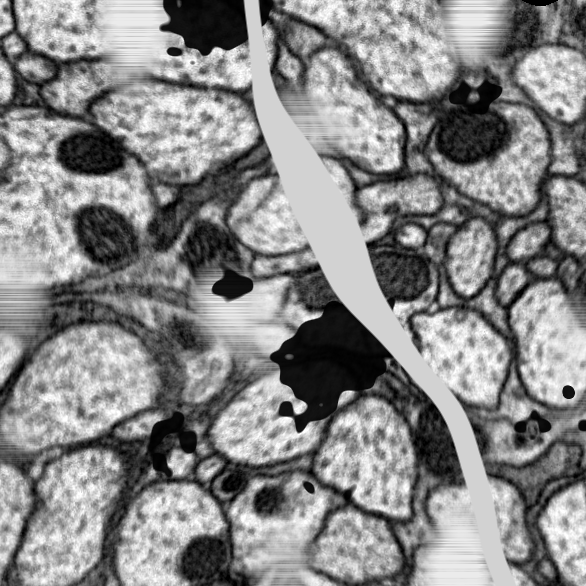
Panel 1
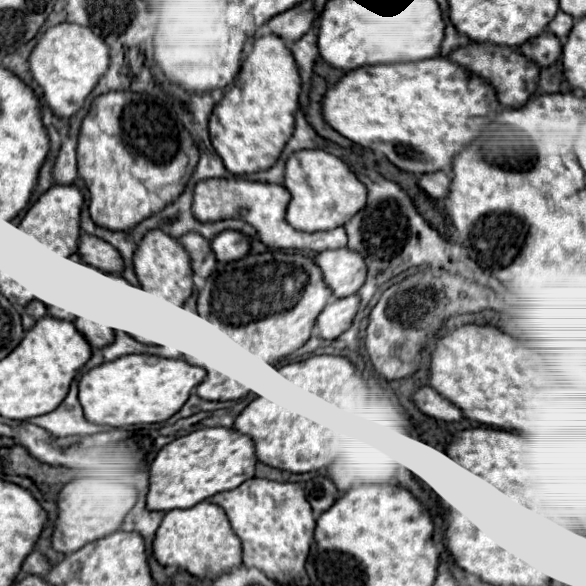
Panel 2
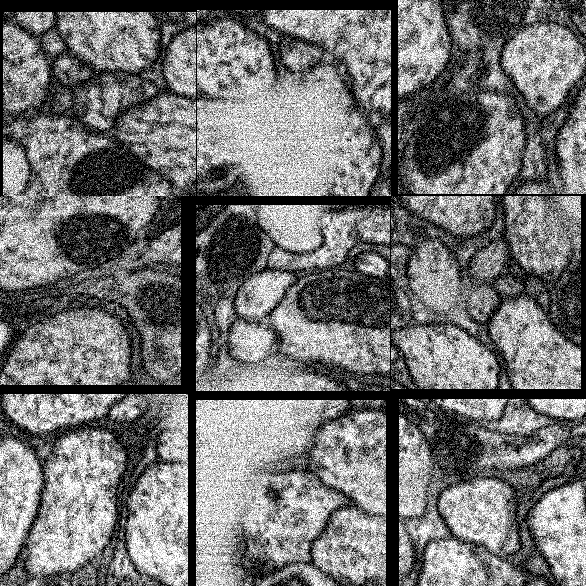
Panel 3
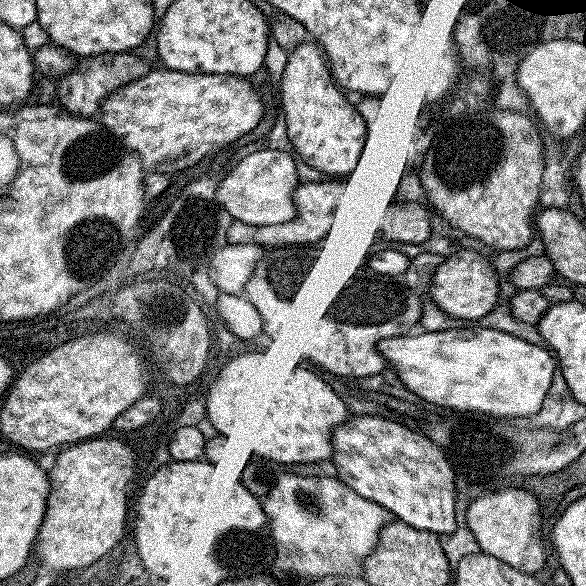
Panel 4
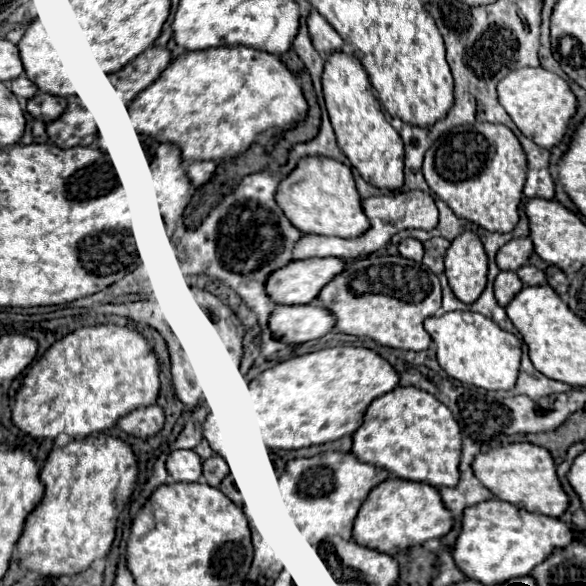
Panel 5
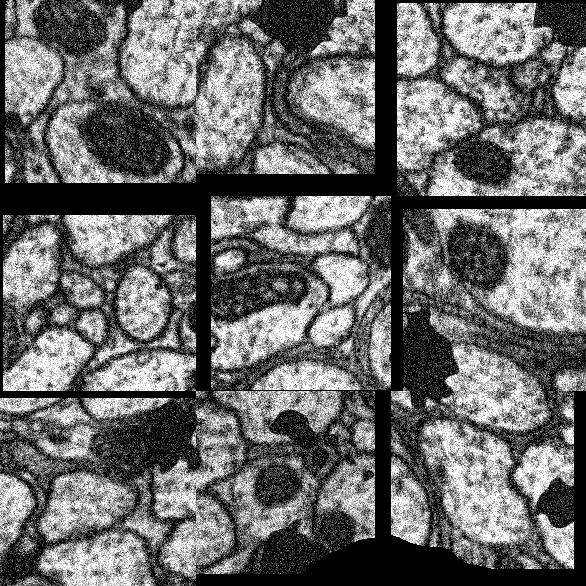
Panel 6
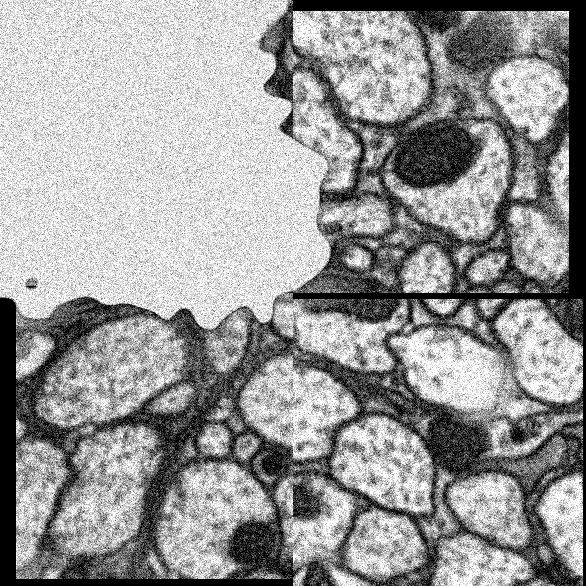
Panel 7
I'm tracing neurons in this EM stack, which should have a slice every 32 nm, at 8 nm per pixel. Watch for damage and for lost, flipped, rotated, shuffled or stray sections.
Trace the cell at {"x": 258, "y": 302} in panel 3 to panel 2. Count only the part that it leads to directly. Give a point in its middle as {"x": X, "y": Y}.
{"x": 345, "y": 271}

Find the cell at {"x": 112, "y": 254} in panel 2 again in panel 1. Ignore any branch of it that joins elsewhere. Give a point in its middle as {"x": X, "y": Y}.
{"x": 529, "y": 243}

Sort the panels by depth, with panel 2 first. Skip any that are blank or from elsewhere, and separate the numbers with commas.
2, 3, 4, 1, 7, 5, 6

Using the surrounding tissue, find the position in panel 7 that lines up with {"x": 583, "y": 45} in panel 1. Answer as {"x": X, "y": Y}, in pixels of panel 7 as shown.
{"x": 553, "y": 57}

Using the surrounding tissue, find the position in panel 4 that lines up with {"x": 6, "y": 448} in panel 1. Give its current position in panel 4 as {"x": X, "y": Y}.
{"x": 15, "y": 443}

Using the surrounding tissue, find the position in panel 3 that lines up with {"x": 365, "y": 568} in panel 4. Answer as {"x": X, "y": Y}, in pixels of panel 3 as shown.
{"x": 316, "y": 551}

